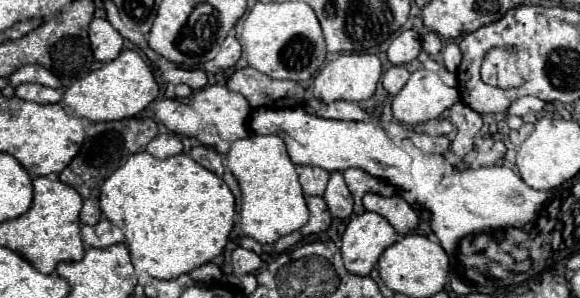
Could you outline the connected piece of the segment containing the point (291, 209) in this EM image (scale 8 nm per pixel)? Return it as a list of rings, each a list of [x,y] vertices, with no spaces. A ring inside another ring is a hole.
[[[250,135],[234,141],[224,157],[226,169],[238,179],[242,189],[240,227],[258,243],[274,243],[280,237],[308,223],[308,207],[286,143],[278,135]]]

